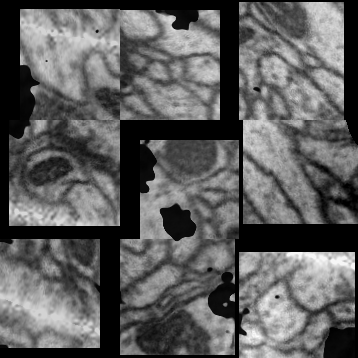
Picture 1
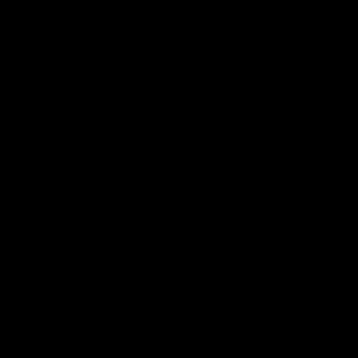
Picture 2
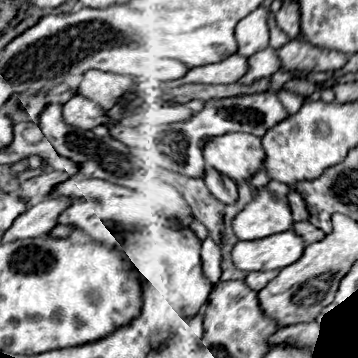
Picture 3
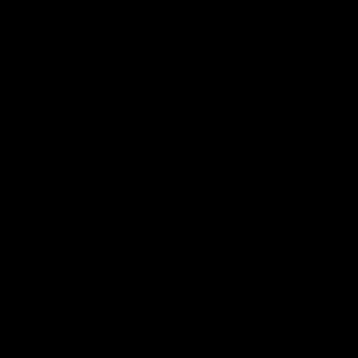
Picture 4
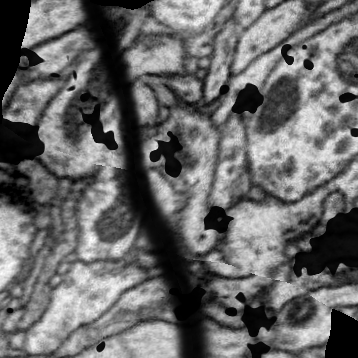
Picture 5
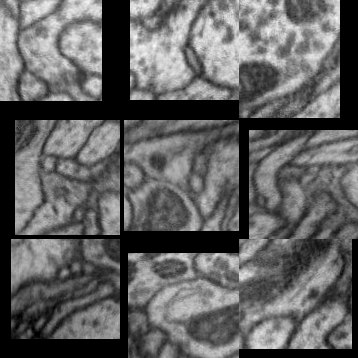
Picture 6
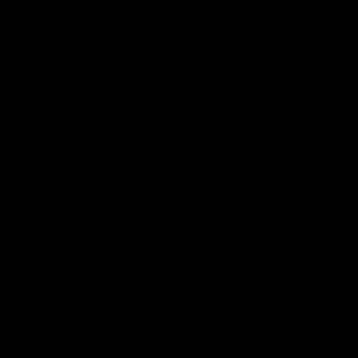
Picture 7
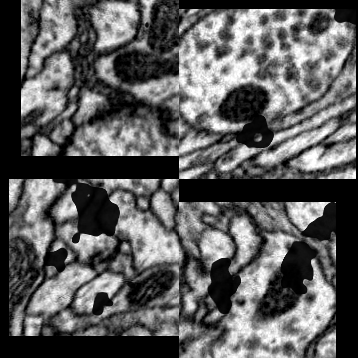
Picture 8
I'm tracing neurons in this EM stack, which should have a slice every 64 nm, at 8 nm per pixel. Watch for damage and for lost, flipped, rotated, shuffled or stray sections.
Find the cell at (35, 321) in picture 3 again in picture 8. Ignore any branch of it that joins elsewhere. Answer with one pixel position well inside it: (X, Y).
(261, 55)

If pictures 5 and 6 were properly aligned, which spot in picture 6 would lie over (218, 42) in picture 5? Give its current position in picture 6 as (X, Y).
(347, 155)

